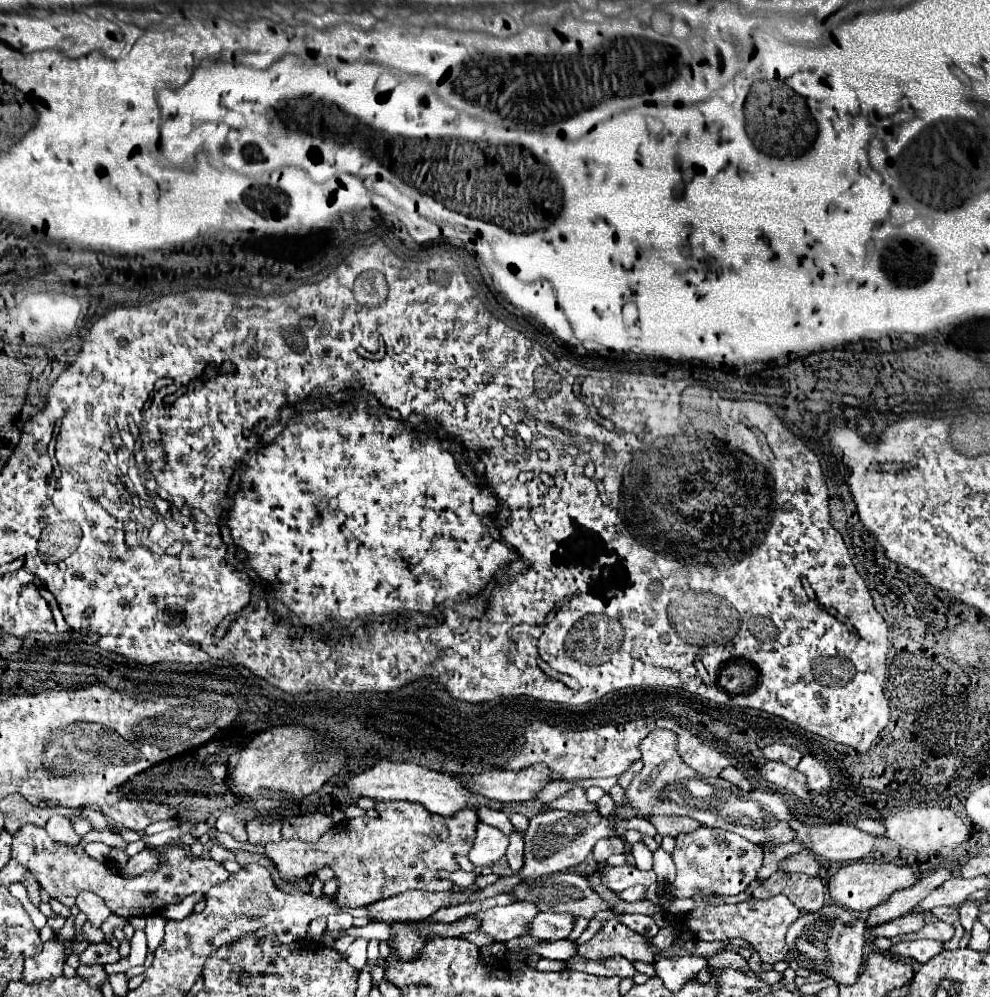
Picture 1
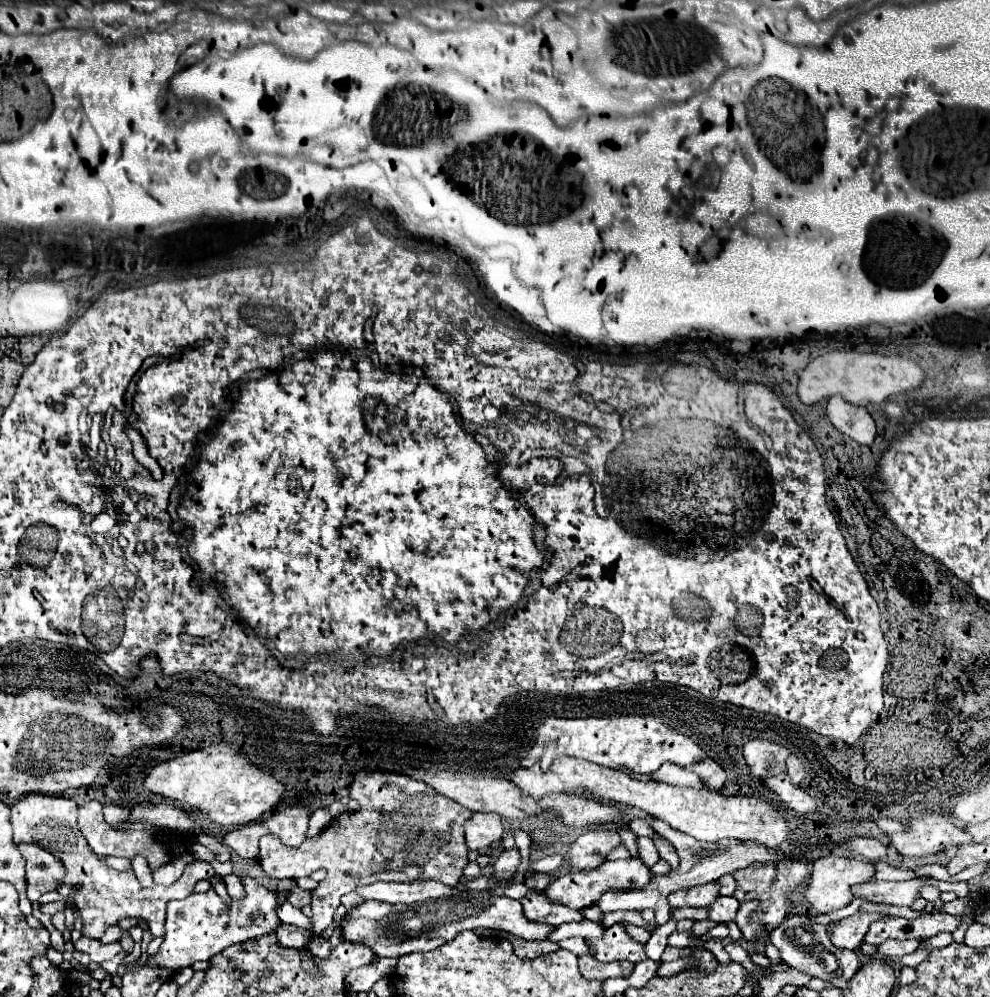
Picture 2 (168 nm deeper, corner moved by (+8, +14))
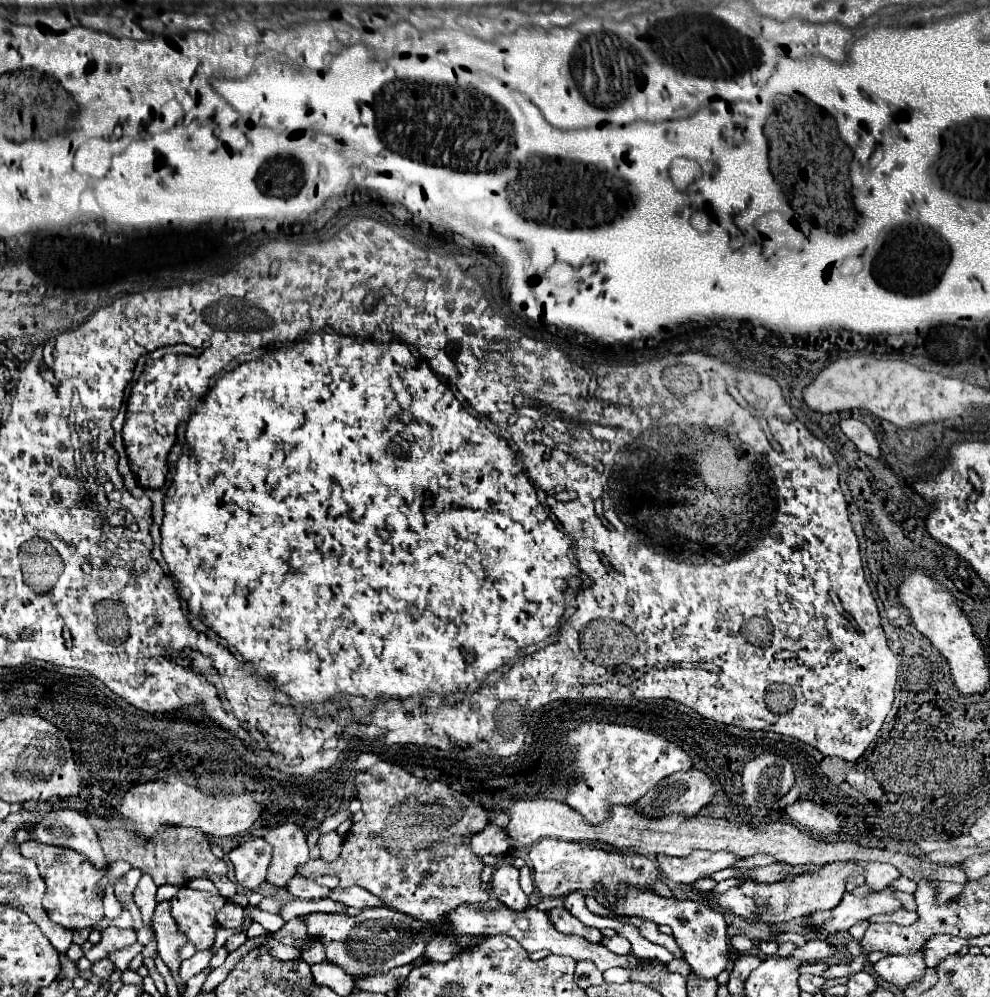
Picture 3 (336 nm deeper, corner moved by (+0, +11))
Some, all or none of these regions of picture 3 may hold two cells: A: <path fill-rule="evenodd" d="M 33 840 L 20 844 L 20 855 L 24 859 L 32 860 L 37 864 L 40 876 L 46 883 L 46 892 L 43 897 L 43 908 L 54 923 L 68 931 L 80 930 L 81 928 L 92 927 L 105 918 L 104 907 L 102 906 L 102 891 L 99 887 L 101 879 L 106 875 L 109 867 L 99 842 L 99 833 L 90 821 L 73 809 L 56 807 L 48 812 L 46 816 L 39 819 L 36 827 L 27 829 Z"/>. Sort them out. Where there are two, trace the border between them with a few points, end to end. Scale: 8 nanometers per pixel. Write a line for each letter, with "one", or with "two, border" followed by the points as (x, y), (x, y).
A: two, border (33, 839), (42, 843), (70, 847), (83, 853), (95, 865), (105, 871)

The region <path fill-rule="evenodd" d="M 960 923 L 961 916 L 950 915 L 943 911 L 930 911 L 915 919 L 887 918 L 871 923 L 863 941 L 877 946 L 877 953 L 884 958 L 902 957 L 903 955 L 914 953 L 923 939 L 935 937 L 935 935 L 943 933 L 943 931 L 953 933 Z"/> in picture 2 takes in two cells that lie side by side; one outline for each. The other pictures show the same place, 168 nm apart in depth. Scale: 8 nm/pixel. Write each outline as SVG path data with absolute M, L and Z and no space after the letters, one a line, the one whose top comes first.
M930 911L915 919L887 918L870 924L864 942L879 946L888 938L923 940L939 933L953 931L960 925L961 916L943 911Z
M888 938L884 943L877 946L877 953L885 957L902 957L912 954L918 949L921 940Z

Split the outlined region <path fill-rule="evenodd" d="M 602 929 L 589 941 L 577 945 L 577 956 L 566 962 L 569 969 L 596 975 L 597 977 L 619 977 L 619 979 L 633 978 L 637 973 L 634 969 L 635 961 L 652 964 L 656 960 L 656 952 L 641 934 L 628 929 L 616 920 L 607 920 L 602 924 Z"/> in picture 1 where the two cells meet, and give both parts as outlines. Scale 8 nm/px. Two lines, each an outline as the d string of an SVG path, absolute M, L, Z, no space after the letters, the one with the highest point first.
M607 920L602 929L589 941L577 945L577 956L586 960L605 960L612 957L641 961L652 964L656 960L656 952L641 934L628 929L616 920Z
M617 956L605 960L586 960L584 957L572 957L565 961L569 969L596 975L597 977L619 977L619 979L633 978L637 973L631 960Z

